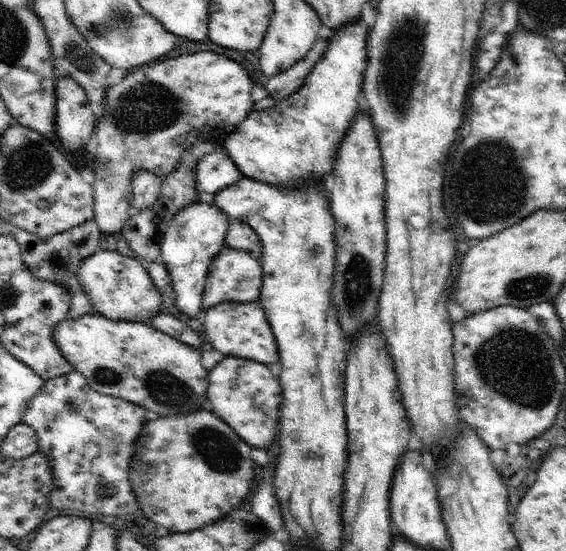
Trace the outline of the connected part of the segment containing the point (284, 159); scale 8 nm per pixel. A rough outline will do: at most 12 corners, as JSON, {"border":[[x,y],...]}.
{"border":[[330,32],[299,92],[219,148],[245,177],[321,182],[359,112],[370,33]]}

